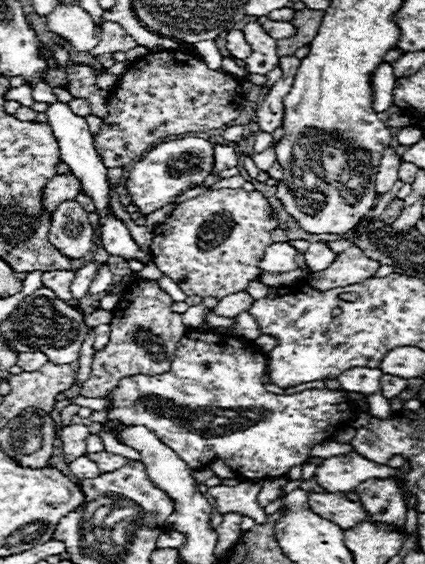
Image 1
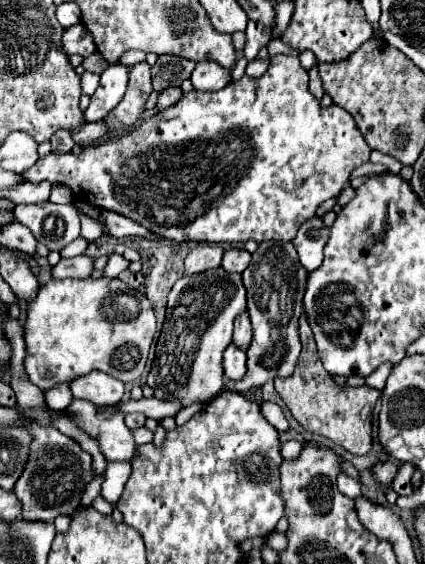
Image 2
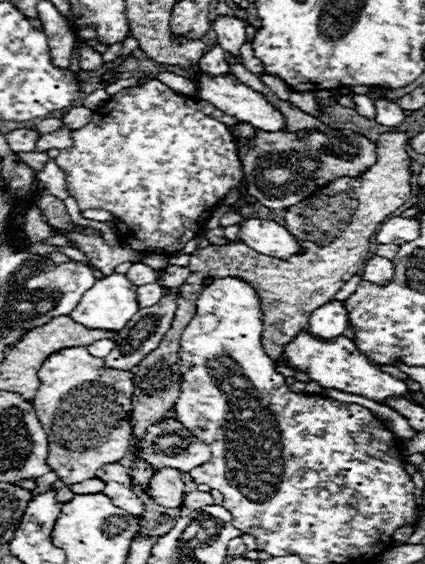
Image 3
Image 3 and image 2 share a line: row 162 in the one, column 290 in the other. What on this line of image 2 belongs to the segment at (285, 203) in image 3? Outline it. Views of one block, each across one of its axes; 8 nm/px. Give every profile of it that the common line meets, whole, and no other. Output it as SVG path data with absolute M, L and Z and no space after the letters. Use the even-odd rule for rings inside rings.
M262 242L252 254L250 266L242 272L244 286L248 290L248 314L254 326L254 338L248 354L248 372L242 380L228 380L226 388L236 392L248 392L260 388L264 382L290 376L296 360L300 356L300 338L298 338L298 318L304 310L302 296L308 272L302 268L298 254L292 242Z

